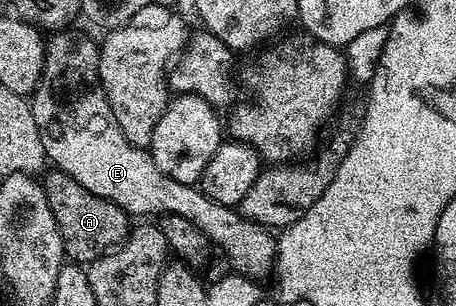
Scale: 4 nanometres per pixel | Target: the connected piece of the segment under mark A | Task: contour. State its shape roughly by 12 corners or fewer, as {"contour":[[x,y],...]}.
{"contour":[[50,170],[41,184],[68,260],[123,244],[129,215]]}

